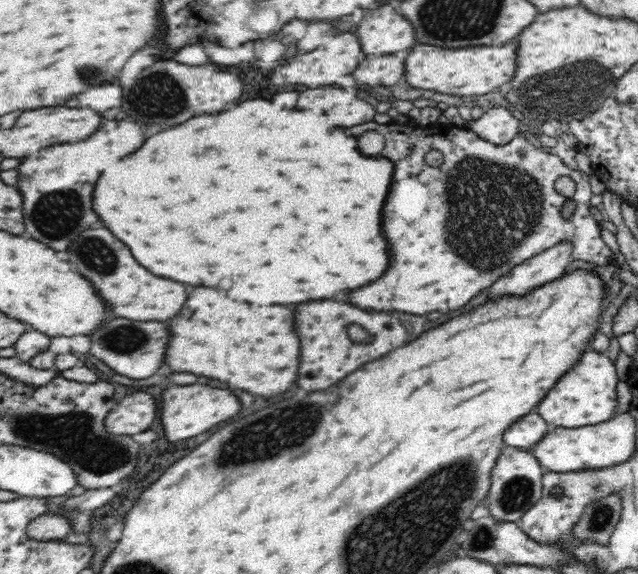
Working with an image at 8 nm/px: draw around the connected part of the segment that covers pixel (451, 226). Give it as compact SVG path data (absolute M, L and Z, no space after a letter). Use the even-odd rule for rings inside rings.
M374 120L350 127L348 131L354 137L364 131L378 131L384 135L382 157L394 164L396 179L392 179L382 209L382 229L388 241L390 265L374 283L348 293L348 303L358 305L360 309L394 309L412 315L456 311L513 267L562 242L572 246L570 261L579 259L590 262L597 270L606 269L615 258L600 236L598 222L590 215L588 201L593 194L583 173L567 167L560 160L560 155L552 154L552 151L540 148L522 136L516 136L510 143L501 146L490 144L470 131L444 132L440 139L428 139L428 133L422 133L418 125L412 129L410 122L378 124ZM432 149L438 149L443 155L443 163L437 167L426 164L424 160L426 153ZM562 175L568 175L576 183L575 193L571 197L576 201L576 210L570 220L563 219L558 210L567 198L554 188L556 179ZM458 225L462 225L462 239L452 239L458 235Z

